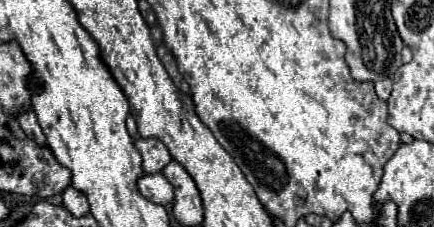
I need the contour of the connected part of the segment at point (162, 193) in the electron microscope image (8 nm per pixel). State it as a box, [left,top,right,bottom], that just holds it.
[139,174,173,206]

